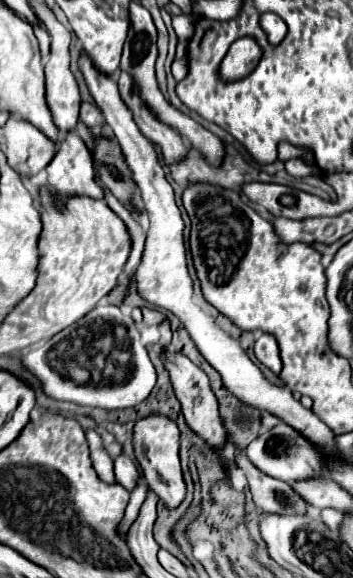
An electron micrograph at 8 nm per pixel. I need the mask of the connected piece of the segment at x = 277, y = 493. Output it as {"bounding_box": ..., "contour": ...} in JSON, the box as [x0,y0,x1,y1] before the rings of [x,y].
{"bounding_box":[237,453,307,515],"contour":[[[237,453],[237,465],[247,475],[249,489],[259,511],[271,511],[279,515],[305,515],[307,513],[305,499],[301,499],[301,495],[297,495],[297,491],[293,491],[289,483],[283,483],[279,479],[273,479],[261,473],[245,457],[245,453]]]}

